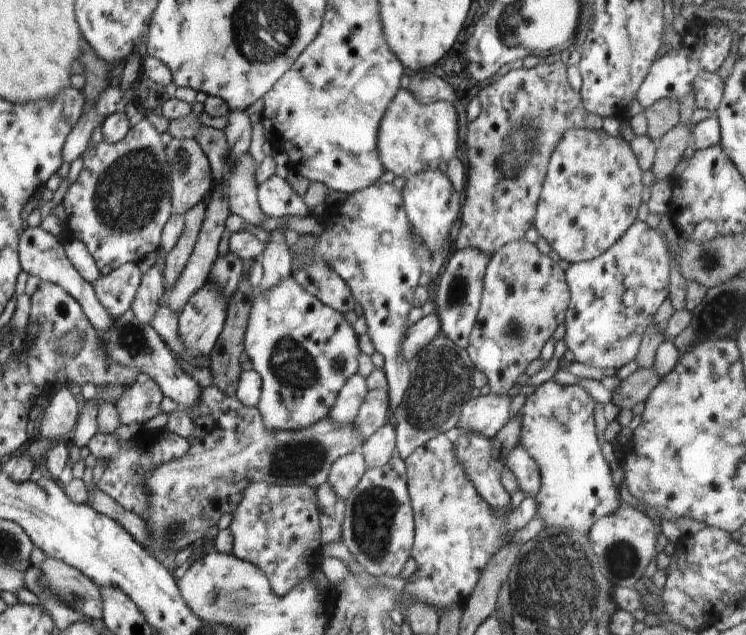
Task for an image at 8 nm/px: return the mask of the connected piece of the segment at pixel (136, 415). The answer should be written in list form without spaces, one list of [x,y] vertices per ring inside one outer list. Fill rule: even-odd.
[[[150,378],[126,386],[114,404],[120,424],[138,422],[143,425],[161,412],[159,406],[162,398],[160,387]]]

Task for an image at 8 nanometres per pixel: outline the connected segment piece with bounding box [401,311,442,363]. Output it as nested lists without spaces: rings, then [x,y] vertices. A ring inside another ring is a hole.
[[[436,311],[411,324],[403,334],[402,358],[409,363],[423,346],[426,346],[436,335],[442,334],[441,331],[441,322]]]

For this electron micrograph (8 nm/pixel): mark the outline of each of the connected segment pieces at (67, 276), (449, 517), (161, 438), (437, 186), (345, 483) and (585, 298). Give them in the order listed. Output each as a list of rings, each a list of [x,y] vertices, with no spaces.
[[[28,227],[23,230],[21,234],[17,251],[19,254],[19,261],[21,264],[21,270],[24,270],[26,274],[32,274],[32,276],[38,276],[42,280],[61,286],[76,302],[81,304],[83,313],[90,321],[90,324],[96,331],[102,334],[113,321],[109,312],[103,307],[103,304],[97,299],[95,295],[94,287],[88,284],[80,274],[78,274],[72,266],[72,263],[66,256],[64,246],[58,242],[56,237],[49,232],[46,232],[42,227]]]
[[[440,432],[431,438],[425,445],[415,448],[408,458],[403,459],[407,470],[407,487],[413,508],[415,535],[411,548],[411,557],[414,558],[418,569],[407,578],[404,594],[410,595],[423,603],[433,606],[439,618],[454,603],[464,604],[476,586],[481,570],[486,566],[489,558],[504,545],[505,534],[513,533],[526,526],[532,518],[537,516],[537,502],[534,497],[528,497],[515,510],[508,512],[501,518],[494,516],[493,508],[478,494],[476,487],[468,478],[462,463],[458,460],[454,444]]]
[[[157,429],[150,432],[141,430],[139,435],[135,436],[133,439],[129,441],[121,440],[120,442],[110,433],[105,435],[97,432],[90,438],[90,442],[88,442],[87,446],[92,456],[95,456],[97,459],[108,460],[103,475],[97,480],[95,485],[101,491],[108,494],[110,498],[113,498],[120,506],[122,506],[122,508],[125,508],[127,511],[132,511],[136,516],[140,516],[140,518],[143,518],[144,520],[147,519],[148,494],[145,485],[143,484],[143,476],[148,471],[153,472],[153,468],[161,465],[162,462],[186,456],[188,449],[190,448],[190,445],[185,438],[164,429]]]
[[[428,169],[421,170],[406,179],[401,195],[410,226],[432,254],[442,246],[446,237],[451,237],[450,229],[459,217],[463,194],[454,190],[446,173],[442,173],[439,169]]]
[[[359,450],[345,454],[332,463],[327,482],[338,498],[345,501],[356,488],[362,475],[366,472],[364,457]]]
[[[634,221],[628,230],[604,254],[594,260],[570,263],[565,270],[569,288],[569,305],[564,326],[568,355],[572,360],[594,368],[617,370],[635,360],[644,331],[655,320],[655,312],[669,298],[669,246],[664,236],[644,221]]]

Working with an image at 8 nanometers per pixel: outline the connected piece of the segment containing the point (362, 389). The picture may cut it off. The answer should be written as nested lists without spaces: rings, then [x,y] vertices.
[[[356,373],[351,376],[339,390],[327,416],[338,427],[352,425],[368,391],[362,375]]]

